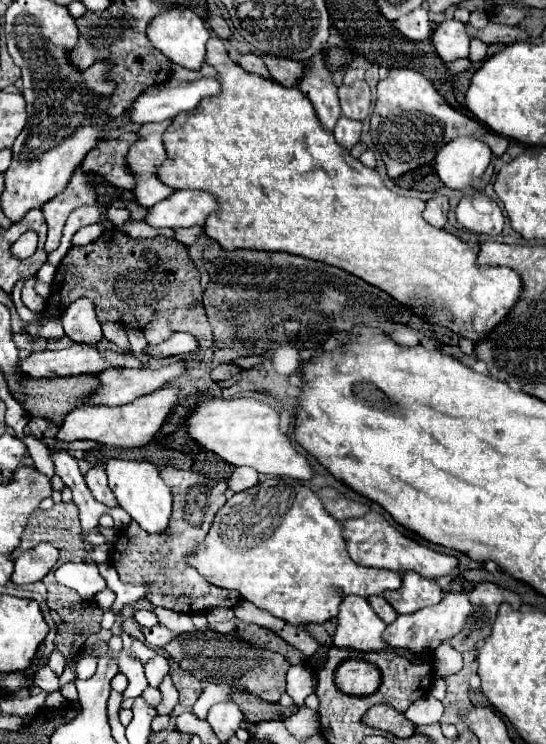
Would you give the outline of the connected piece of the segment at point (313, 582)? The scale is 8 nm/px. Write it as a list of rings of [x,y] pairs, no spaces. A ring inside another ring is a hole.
[[[267,477],[255,487],[227,499],[225,507],[217,511],[205,541],[187,555],[187,565],[197,569],[211,585],[237,591],[255,607],[297,627],[307,623],[325,623],[335,617],[339,601],[347,595],[371,597],[401,585],[401,575],[395,571],[367,569],[353,563],[347,555],[339,521],[327,515],[315,493],[285,477]]]

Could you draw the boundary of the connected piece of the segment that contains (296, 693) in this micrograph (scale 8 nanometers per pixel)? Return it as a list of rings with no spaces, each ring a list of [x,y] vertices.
[[[293,665],[287,673],[287,693],[297,707],[305,707],[305,697],[315,691],[315,677],[305,665]]]

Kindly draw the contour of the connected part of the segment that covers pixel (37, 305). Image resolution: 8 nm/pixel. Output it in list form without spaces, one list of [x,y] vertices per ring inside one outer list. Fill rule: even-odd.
[[[31,277],[31,279],[27,279],[27,281],[25,281],[23,291],[21,291],[23,305],[25,305],[25,307],[29,307],[31,311],[43,311],[43,303],[45,303],[45,299],[43,299],[43,297],[39,297],[39,295],[35,293],[33,285],[35,285],[35,277]]]

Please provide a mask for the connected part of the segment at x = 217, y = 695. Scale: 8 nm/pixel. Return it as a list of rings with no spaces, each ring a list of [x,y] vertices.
[[[209,683],[209,685],[205,687],[205,691],[201,693],[201,697],[197,699],[197,703],[193,705],[193,713],[195,713],[195,717],[197,717],[197,719],[207,719],[207,711],[209,711],[215,703],[221,703],[221,701],[229,699],[229,695],[235,693],[235,691],[239,691],[239,689]]]

